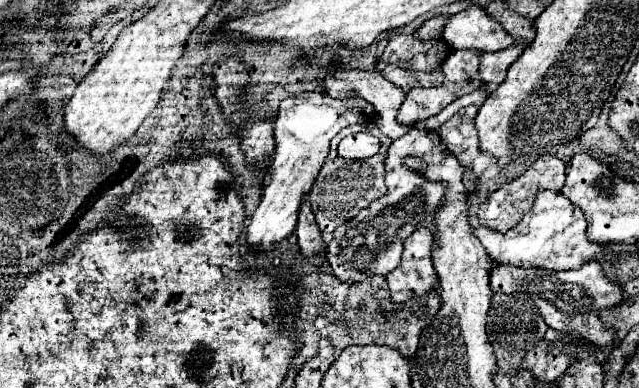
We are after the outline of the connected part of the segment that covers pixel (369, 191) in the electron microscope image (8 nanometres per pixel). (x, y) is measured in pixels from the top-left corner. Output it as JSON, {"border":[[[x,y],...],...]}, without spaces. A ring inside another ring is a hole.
{"border":[[[367,119],[367,121],[359,121],[356,127],[351,129],[343,129],[333,141],[331,141],[331,151],[327,155],[327,163],[323,163],[323,171],[319,171],[317,179],[315,179],[315,187],[311,189],[309,201],[317,219],[317,225],[321,229],[321,233],[331,235],[335,231],[335,227],[343,225],[347,219],[353,219],[363,207],[367,207],[373,199],[379,199],[387,187],[385,187],[385,157],[387,157],[387,149],[391,145],[391,139],[387,139],[379,127],[375,127],[375,123]],[[347,131],[365,131],[365,133],[373,133],[381,139],[381,149],[369,157],[369,159],[361,159],[361,161],[351,161],[351,159],[343,159],[337,153],[337,145],[343,139],[343,135],[347,135]]]}

